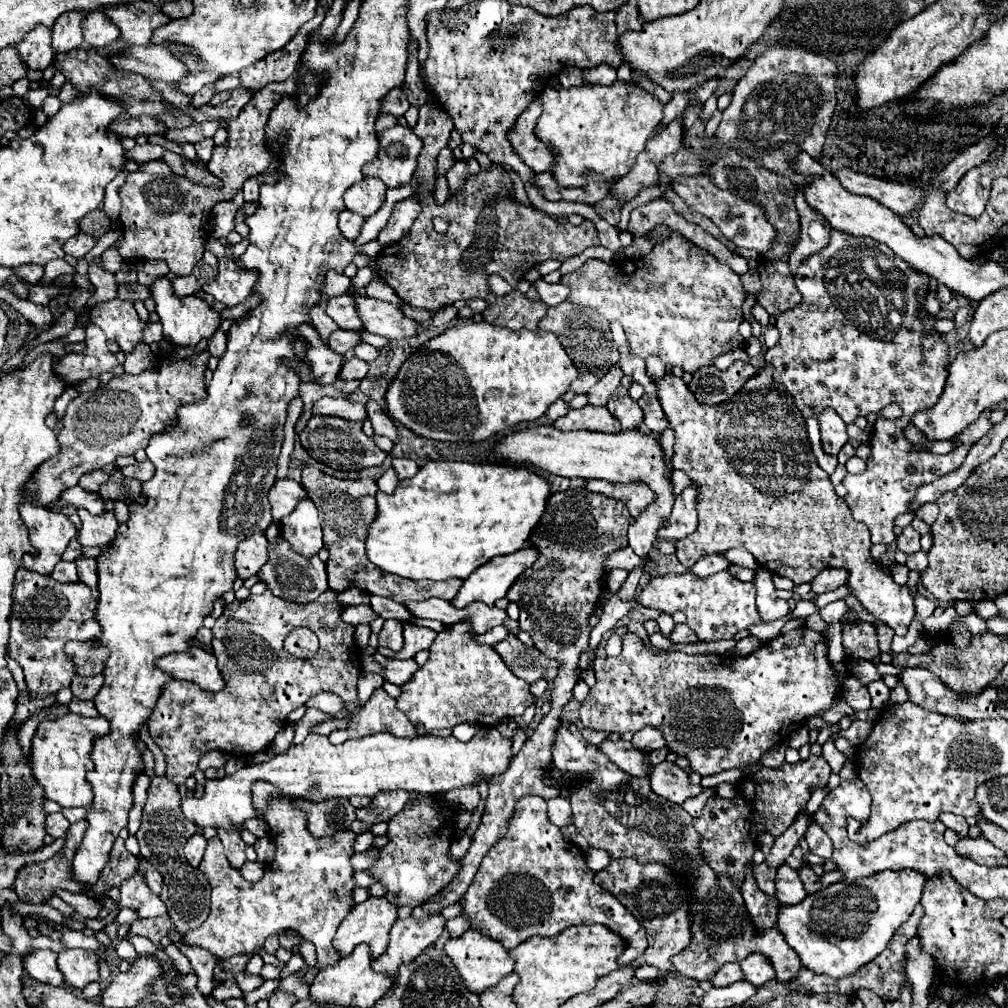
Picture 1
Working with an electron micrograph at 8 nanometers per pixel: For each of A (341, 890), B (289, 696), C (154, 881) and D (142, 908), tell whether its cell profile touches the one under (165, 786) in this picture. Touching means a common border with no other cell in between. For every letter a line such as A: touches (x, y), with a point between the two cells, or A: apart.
A: touches (209, 900)
B: touches (171, 781)
C: touches (156, 871)
D: touches (163, 903)

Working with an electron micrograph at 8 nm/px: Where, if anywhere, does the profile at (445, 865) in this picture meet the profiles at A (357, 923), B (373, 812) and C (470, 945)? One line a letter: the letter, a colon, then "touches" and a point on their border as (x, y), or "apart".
A: touches (391, 902)
B: touches (400, 810)
C: apart

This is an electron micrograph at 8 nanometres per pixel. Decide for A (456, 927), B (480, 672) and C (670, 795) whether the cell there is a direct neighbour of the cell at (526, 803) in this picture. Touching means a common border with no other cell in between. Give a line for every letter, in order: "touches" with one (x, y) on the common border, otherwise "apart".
A: touches (467, 918)
B: apart
C: apart

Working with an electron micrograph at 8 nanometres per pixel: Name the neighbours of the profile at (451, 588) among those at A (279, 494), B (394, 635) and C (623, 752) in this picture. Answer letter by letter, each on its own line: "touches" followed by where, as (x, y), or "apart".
A: touches (305, 488)
B: apart
C: apart

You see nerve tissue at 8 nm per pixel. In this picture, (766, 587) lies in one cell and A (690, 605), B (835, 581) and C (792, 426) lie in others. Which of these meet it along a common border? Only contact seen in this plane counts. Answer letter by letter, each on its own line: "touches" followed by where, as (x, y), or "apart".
A: touches (755, 601)
B: apart
C: touches (767, 570)

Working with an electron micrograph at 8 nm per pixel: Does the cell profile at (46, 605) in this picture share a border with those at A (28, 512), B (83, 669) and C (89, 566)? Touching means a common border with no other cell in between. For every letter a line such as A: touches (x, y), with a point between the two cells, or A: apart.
A: touches (35, 571)
B: touches (68, 656)
C: touches (89, 588)

